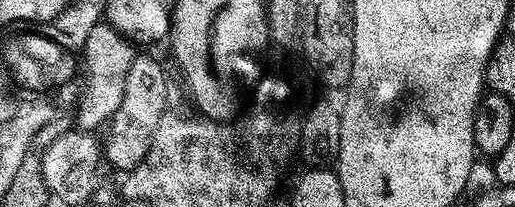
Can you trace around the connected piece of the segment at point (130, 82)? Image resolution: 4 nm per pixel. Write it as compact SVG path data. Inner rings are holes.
M137 55L135 62L130 66L130 74L126 78L126 90L122 94L122 106L112 115L112 119L106 125L108 141L105 139L102 144L102 156L116 168L121 168L121 173L127 174L146 158L146 150L150 150L150 142L154 138L154 130L158 130L158 122L168 112L166 102L166 80L168 72L152 56Z

